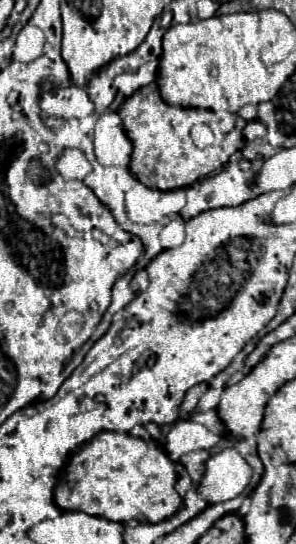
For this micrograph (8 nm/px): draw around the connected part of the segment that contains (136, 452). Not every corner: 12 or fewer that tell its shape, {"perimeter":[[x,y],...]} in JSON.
{"perimeter":[[107,431],[54,499],[119,523],[181,509],[163,445]]}

